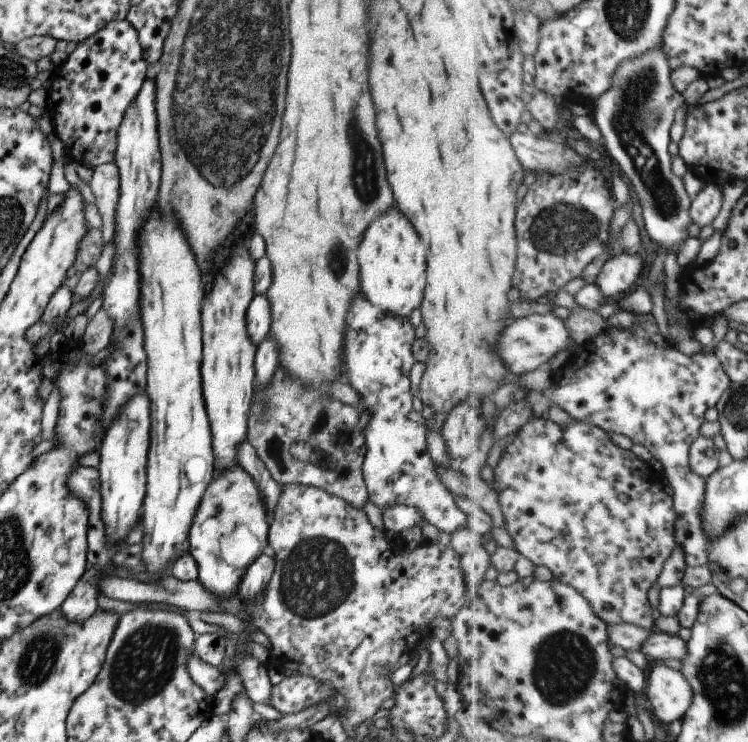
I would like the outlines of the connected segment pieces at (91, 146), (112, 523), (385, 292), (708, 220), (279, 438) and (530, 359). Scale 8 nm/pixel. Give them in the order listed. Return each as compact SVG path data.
M124 19L110 21L96 34L77 43L76 49L67 56L64 63L52 68L52 82L47 89L47 102L44 108L53 121L54 134L63 142L69 160L90 164L94 169L115 162L117 136L122 119L147 77L148 66L142 54L138 33Z
M146 392L136 394L122 406L118 418L105 430L101 440L99 477L101 480L101 515L105 533L111 545L117 545L136 524L144 492L146 492L146 464L150 444L150 402Z
M396 206L366 228L358 248L358 262L362 292L372 304L401 319L408 318L420 306L426 288L426 250L414 226L410 226Z
M709 181L706 188L693 199L693 220L700 227L714 224L714 220L720 216L724 208L724 192L720 184Z
M278 368L270 386L256 392L250 408L248 442L258 450L268 472L282 486L286 483L310 485L343 498L355 509L362 509L369 494L362 468L365 434L358 426L358 416L356 408L306 388L296 378L290 378L286 370Z
M551 312L547 314L534 313L528 318L514 322L514 326L510 326L510 330L506 330L506 338L502 338L498 352L508 362L509 370L521 375L538 370L540 366L550 362L558 352L562 352L562 349L568 348L572 342L575 340L567 327L566 320L560 320Z

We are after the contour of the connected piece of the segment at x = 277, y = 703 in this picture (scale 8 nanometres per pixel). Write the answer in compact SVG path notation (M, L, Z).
M296 674L280 677L272 687L269 705L282 715L294 714L307 709L310 705L315 705L319 700L327 701L328 696L334 695L334 691L329 689L326 692L324 687L328 688L312 677Z

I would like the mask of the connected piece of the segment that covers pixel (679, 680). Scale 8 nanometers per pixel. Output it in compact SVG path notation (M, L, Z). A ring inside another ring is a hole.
M659 662L649 676L648 700L666 726L683 720L692 708L695 692L687 676L667 662Z

